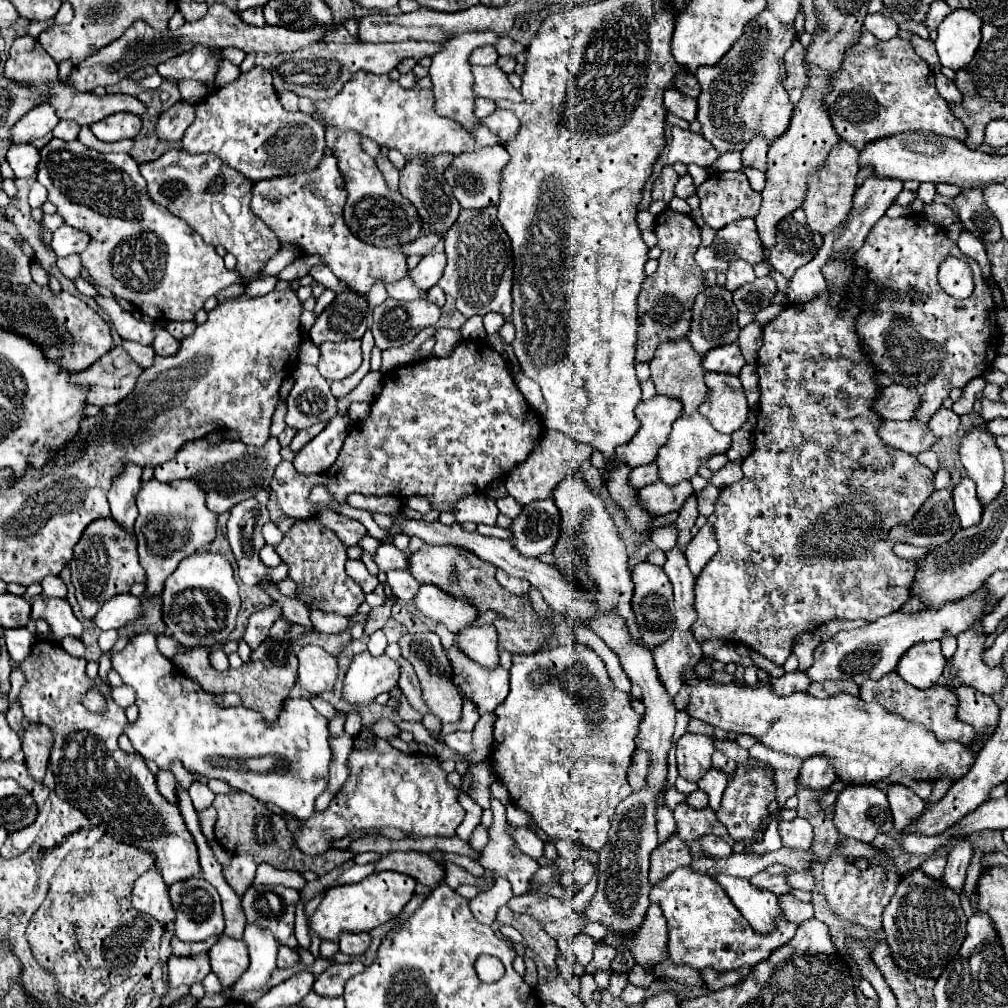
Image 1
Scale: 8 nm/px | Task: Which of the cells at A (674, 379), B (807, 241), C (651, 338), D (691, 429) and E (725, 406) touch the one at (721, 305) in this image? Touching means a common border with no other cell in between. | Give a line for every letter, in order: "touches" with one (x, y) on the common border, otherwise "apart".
A: touches (694, 349)
B: apart
C: touches (691, 311)
D: apart
E: apart

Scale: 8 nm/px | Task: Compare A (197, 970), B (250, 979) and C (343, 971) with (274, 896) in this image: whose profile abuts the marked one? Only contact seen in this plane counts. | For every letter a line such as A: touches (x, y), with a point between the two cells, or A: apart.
A: apart
B: touches (265, 929)
C: apart

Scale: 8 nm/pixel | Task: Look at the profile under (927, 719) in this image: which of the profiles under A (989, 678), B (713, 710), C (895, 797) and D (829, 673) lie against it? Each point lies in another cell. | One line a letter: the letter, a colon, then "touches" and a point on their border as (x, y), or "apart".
A: touches (946, 685)
B: touches (912, 722)
C: apart
D: touches (876, 679)

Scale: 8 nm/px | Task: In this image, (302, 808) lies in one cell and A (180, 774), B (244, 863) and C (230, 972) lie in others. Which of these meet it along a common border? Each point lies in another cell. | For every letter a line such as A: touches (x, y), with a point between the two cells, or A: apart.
A: touches (181, 763)
B: apart
C: apart

